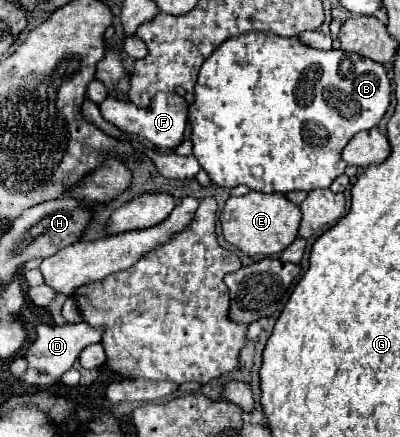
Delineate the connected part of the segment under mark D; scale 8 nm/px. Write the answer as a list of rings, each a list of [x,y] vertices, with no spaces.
[[[86,322],[64,324],[64,326],[41,324],[36,328],[36,332],[36,342],[28,348],[28,354],[26,354],[28,372],[24,376],[20,376],[20,380],[28,386],[40,386],[40,388],[46,388],[46,386],[58,382],[62,378],[62,374],[72,368],[72,364],[78,358],[78,354],[82,352],[82,348],[86,348],[88,344],[96,344],[102,338],[102,328],[92,328]]]

